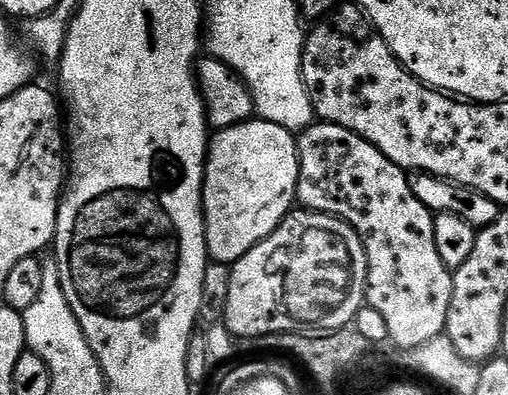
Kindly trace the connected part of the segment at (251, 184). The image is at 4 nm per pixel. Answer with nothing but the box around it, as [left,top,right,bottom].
[203,120,299,264]

